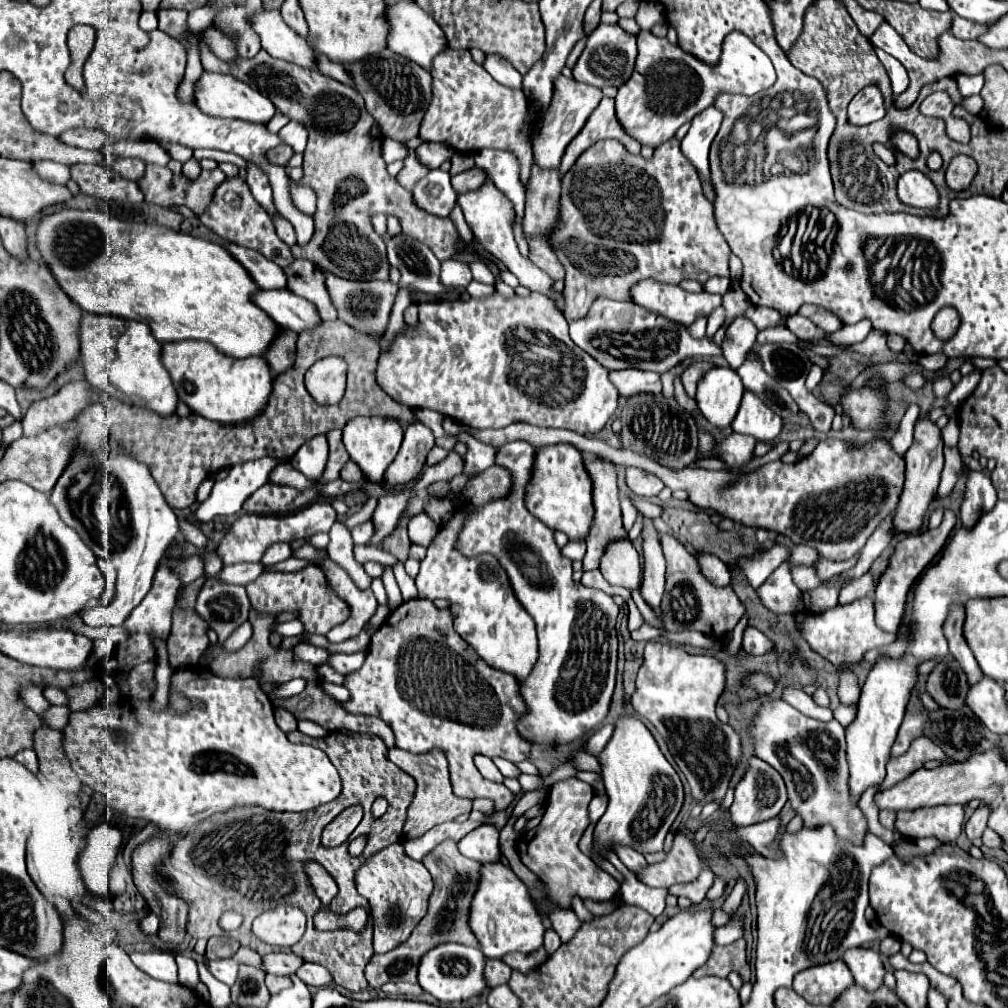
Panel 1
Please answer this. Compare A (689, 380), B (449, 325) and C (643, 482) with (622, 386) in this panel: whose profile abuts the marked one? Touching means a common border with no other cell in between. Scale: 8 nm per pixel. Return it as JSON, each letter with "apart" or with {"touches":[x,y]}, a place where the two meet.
{"A":"apart","B":{"touches":[614,384]},"C":"apart"}

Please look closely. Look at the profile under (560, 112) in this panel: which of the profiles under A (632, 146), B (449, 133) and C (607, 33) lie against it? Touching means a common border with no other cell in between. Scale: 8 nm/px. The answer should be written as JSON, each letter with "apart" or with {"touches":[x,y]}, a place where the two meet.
{"A":{"touches":[580,131]},"B":{"touches":[532,151]},"C":{"touches":[586,83]}}

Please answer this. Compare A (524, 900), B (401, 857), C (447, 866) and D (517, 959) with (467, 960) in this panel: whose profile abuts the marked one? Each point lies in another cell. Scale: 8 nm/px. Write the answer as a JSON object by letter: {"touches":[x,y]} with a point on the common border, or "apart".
{"A":{"touches":[482,952]},"B":"apart","C":{"touches":[437,946]},"D":"apart"}

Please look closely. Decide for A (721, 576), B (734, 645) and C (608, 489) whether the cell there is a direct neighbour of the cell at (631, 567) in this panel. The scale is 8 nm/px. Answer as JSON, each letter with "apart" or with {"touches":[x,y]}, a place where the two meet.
{"A":"apart","B":"apart","C":{"touches":[606,548]}}

